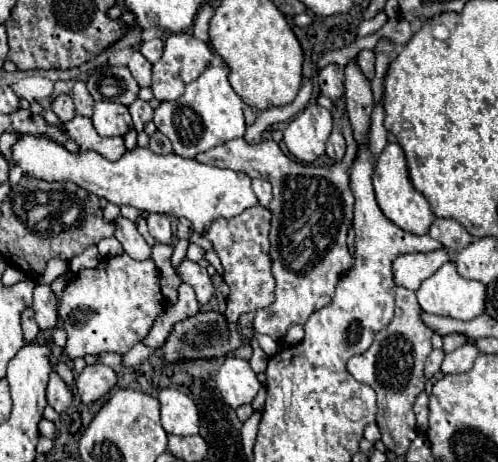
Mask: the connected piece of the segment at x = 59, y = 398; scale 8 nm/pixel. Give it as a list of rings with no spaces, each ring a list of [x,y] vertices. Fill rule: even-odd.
[[[51,372],[49,384],[47,384],[47,402],[49,402],[49,406],[57,412],[65,412],[67,406],[71,404],[71,400],[73,400],[73,394],[67,388],[67,384],[59,378],[57,372]]]

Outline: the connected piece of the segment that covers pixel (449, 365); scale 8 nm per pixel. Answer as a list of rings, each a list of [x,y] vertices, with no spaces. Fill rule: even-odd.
[[[473,342],[457,348],[451,354],[445,354],[445,360],[441,364],[441,372],[443,374],[463,374],[469,372],[469,368],[473,368],[473,360],[477,358],[479,350],[475,348]]]

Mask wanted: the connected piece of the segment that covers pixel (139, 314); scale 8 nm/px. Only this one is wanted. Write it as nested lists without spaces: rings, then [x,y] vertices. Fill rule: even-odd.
[[[127,254],[101,260],[97,268],[87,268],[77,272],[77,276],[63,288],[61,302],[59,302],[59,318],[63,320],[63,330],[67,334],[67,342],[63,346],[63,356],[67,360],[77,360],[85,358],[87,354],[99,356],[103,352],[117,352],[117,354],[127,354],[139,340],[143,340],[155,318],[163,312],[165,298],[159,288],[159,278],[157,278],[157,268],[153,260],[143,260],[137,262],[129,258]]]

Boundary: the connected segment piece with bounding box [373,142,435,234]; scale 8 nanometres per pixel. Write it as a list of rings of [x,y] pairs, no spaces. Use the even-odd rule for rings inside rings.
[[[397,142],[387,144],[385,150],[379,154],[377,168],[375,168],[375,174],[373,174],[373,186],[375,186],[375,196],[377,196],[379,208],[383,210],[383,214],[393,224],[397,224],[399,228],[403,228],[405,232],[427,234],[429,224],[435,220],[435,216],[431,212],[431,206],[429,206],[427,198],[411,184],[407,160],[405,160],[403,148]]]

